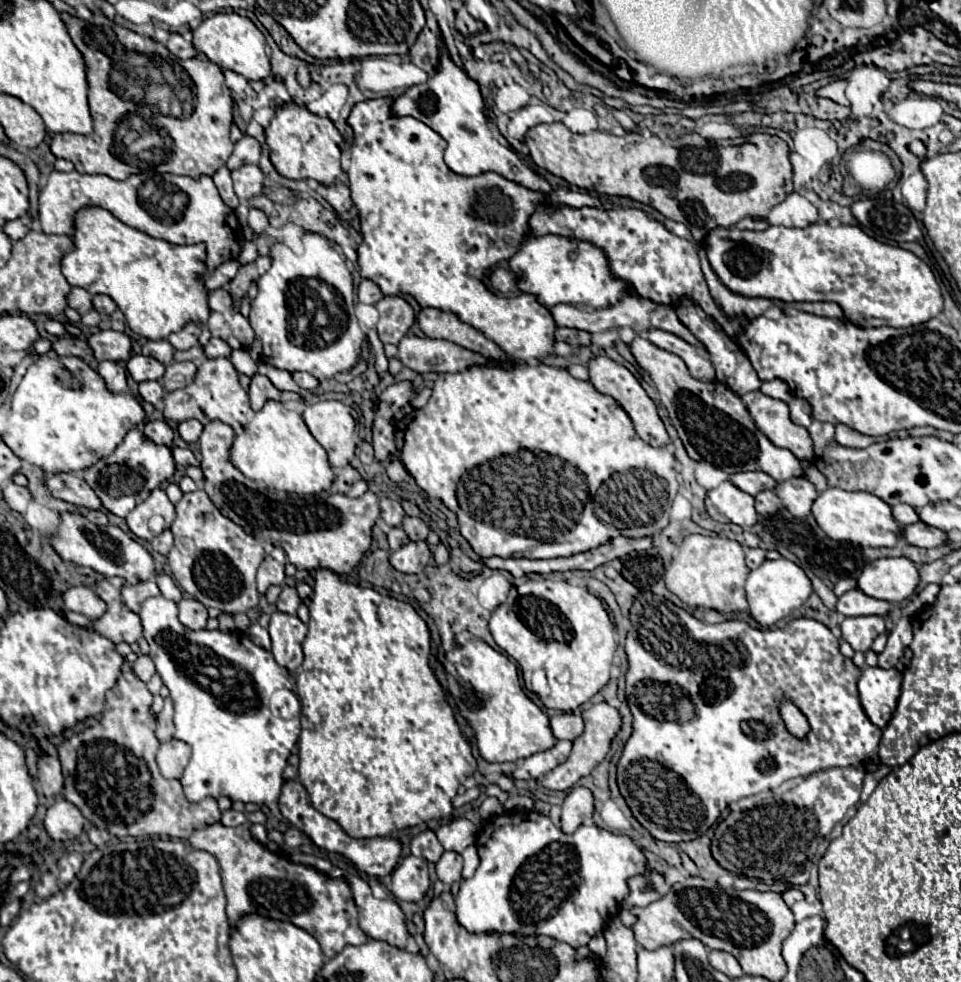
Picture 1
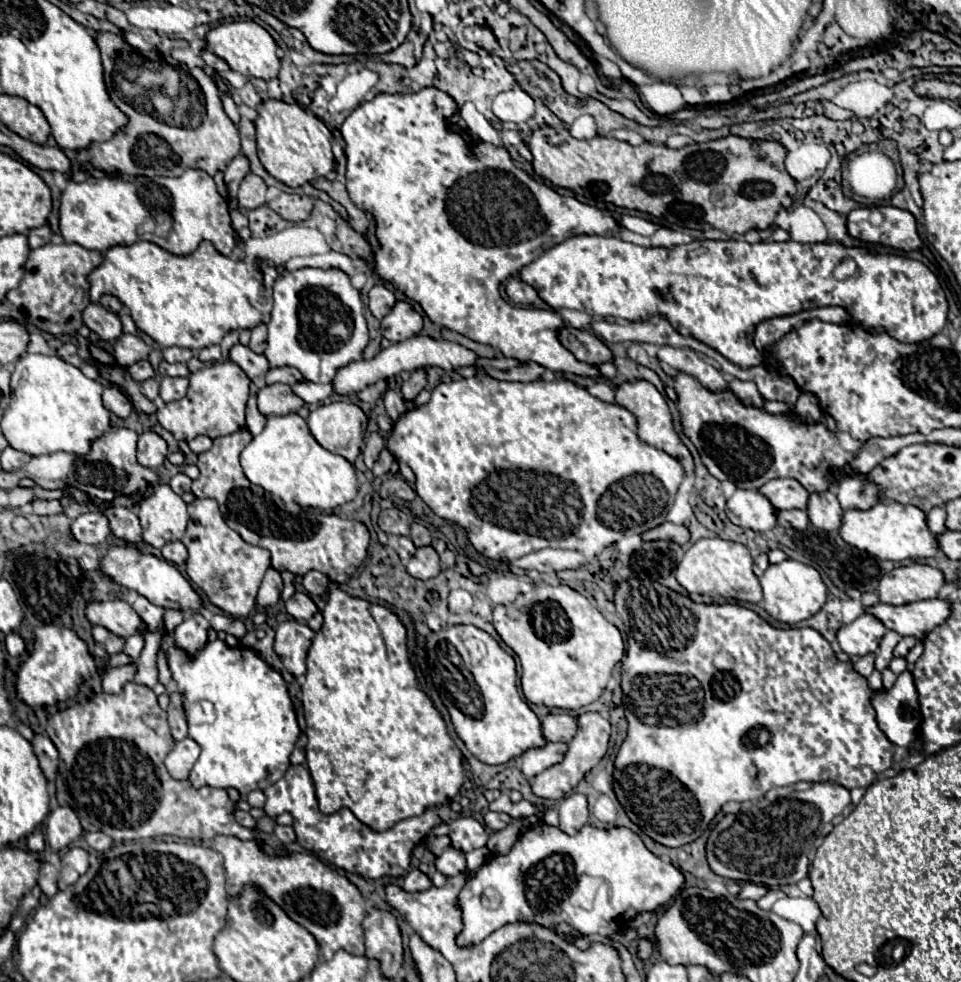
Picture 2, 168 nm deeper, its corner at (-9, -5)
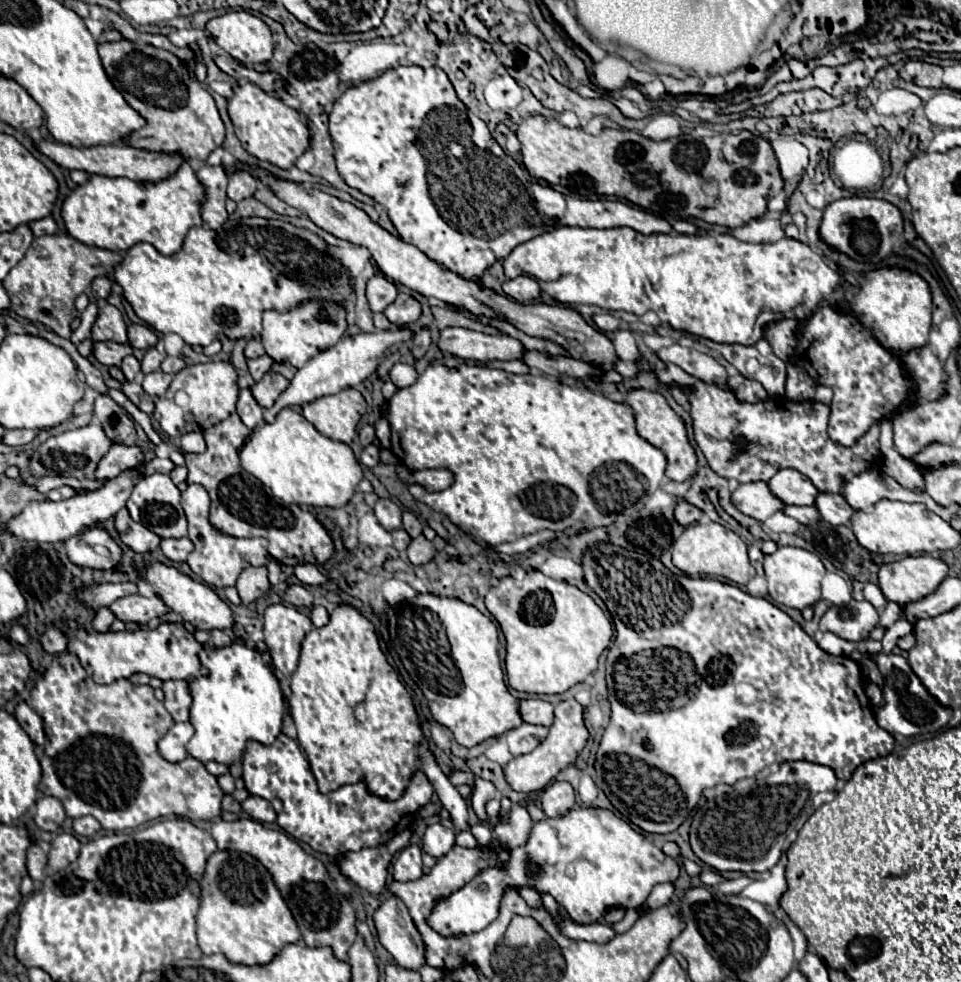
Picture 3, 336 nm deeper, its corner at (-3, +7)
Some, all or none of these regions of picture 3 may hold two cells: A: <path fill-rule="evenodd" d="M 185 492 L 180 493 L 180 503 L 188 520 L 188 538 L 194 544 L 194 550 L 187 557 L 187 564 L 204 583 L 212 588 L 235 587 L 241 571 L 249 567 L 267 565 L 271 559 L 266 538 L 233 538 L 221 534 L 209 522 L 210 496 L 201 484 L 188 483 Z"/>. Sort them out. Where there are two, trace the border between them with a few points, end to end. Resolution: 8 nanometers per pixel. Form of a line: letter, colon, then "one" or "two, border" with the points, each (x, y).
A: one

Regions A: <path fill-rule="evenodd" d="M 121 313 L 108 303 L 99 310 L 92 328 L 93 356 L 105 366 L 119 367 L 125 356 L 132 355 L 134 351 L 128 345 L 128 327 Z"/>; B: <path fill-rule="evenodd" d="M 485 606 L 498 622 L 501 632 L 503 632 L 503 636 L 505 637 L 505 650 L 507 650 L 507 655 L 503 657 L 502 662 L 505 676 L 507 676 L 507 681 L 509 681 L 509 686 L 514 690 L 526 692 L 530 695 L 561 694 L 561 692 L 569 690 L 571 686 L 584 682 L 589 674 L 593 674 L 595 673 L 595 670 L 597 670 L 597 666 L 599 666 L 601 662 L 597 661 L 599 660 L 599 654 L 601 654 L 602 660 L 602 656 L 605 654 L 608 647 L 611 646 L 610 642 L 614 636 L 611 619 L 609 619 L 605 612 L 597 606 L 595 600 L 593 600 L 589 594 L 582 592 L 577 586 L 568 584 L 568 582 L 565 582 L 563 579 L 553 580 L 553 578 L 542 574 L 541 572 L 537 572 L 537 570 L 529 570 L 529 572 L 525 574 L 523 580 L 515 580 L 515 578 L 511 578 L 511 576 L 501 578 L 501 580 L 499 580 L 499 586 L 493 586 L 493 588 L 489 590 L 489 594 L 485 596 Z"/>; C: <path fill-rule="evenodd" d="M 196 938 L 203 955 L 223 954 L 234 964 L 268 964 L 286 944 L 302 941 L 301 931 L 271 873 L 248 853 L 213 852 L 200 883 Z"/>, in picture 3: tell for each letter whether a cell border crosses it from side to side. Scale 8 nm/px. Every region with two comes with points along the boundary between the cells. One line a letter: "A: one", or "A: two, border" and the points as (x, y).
A: two, border (92, 341), (111, 340), (127, 344)
B: one
C: one

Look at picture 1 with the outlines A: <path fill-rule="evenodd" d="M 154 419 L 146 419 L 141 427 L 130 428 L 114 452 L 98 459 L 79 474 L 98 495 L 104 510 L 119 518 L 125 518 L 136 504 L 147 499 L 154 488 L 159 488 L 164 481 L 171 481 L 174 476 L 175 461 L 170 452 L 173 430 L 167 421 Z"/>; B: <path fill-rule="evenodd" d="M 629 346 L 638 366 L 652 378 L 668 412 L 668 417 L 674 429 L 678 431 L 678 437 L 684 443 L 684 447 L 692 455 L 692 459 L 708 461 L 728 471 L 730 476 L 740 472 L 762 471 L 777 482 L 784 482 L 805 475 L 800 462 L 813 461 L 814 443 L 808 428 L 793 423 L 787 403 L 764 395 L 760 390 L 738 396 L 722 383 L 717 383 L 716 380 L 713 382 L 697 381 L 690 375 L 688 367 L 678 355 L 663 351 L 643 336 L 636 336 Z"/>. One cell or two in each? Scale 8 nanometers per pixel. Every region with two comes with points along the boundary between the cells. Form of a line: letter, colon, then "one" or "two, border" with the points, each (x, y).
A: two, border (141, 426), (145, 438), (169, 447)
B: two, border (741, 396), (740, 398), (745, 404), (753, 422), (776, 445), (787, 448), (800, 461)

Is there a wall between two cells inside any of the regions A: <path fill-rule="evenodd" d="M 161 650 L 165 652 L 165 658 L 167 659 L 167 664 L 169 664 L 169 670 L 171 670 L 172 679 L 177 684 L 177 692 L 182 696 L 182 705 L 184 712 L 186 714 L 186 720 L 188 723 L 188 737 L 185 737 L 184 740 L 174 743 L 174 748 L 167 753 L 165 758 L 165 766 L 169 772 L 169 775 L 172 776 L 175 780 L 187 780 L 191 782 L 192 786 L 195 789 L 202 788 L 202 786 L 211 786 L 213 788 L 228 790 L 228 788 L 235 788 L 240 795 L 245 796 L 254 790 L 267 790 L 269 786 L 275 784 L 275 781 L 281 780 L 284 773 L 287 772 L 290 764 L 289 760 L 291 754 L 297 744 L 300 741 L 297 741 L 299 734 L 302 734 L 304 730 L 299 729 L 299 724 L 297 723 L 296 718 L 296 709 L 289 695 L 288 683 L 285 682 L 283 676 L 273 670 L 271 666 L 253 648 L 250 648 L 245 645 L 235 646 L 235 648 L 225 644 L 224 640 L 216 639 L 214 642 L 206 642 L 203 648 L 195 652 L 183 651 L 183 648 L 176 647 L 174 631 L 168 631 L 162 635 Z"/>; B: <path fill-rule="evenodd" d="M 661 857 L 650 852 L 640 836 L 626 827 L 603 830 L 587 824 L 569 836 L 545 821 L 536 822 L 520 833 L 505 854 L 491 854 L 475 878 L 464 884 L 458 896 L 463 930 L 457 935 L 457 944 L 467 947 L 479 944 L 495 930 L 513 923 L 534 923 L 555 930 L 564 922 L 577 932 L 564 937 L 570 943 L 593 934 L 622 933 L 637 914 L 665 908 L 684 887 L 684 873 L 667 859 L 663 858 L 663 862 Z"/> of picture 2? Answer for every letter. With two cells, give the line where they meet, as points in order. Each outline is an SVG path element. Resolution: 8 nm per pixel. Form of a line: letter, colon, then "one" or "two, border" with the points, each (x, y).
A: two, border (188, 737), (199, 747), (198, 757), (190, 770), (188, 778)
B: one

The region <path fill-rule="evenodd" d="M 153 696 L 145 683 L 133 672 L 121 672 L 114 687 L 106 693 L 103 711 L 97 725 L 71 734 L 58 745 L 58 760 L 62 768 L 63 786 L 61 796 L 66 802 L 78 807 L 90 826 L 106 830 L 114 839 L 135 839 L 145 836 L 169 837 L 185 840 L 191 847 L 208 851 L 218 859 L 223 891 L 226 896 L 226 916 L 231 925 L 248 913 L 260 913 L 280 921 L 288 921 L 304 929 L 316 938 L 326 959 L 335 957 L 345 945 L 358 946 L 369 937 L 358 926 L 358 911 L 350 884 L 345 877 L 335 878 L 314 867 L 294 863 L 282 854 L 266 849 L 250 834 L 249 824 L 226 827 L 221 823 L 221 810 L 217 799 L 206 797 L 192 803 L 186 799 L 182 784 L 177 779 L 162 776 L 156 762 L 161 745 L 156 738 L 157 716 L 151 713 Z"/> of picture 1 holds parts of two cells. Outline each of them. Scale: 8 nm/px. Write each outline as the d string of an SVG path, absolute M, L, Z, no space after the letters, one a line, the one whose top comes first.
M121 672L114 687L106 693L97 725L88 727L76 735L69 735L66 741L58 745L57 758L63 775L61 796L66 802L78 807L90 826L101 831L106 830L114 839L151 836L187 841L193 831L221 822L221 810L214 797L206 797L197 803L188 801L179 780L162 776L156 762L161 743L155 734L157 716L151 713L152 703L153 696L145 683L133 672Z
M217 822L193 831L187 842L218 859L226 896L225 911L231 925L248 913L288 921L316 938L326 959L335 957L345 945L358 946L369 940L358 926L358 911L345 877L335 878L266 849L252 837L248 823L226 827Z

